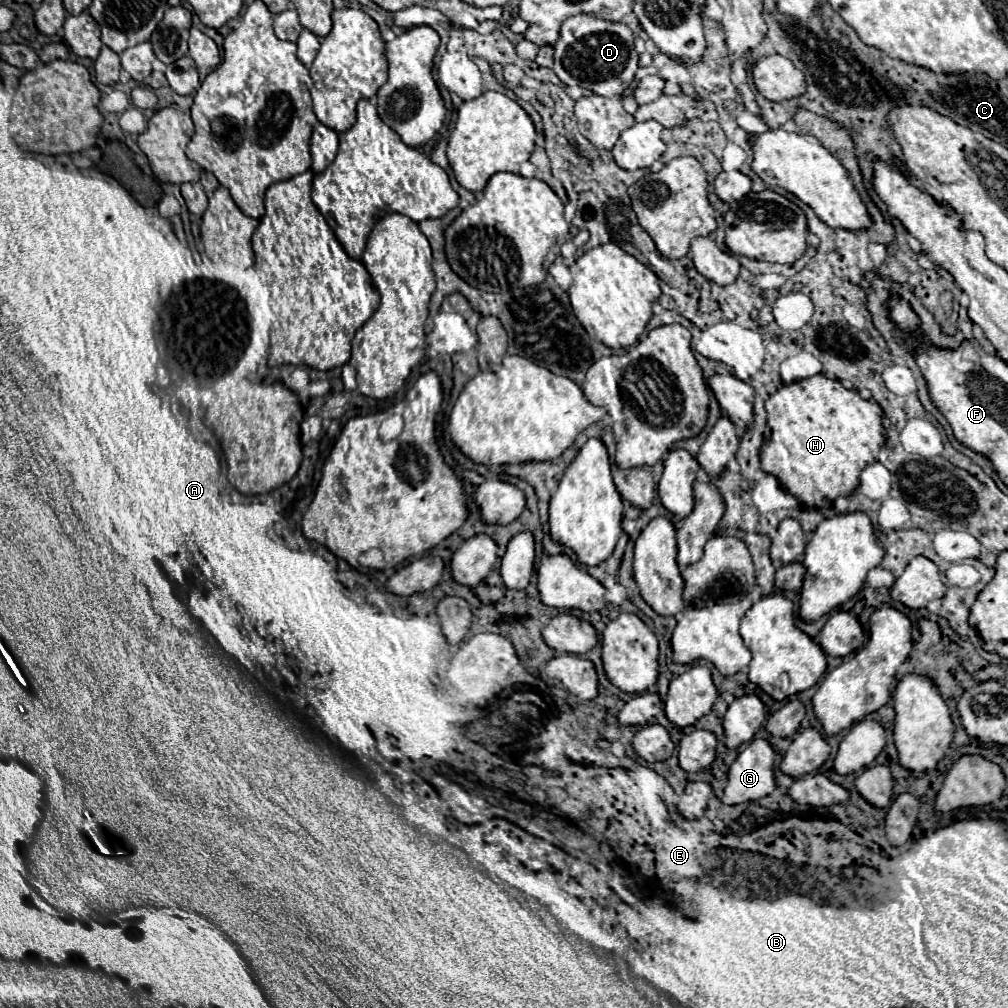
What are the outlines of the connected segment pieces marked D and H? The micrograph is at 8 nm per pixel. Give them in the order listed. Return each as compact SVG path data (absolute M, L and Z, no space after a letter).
M575 15L569 17L563 25L561 25L561 35L559 41L555 45L555 75L565 83L565 85L579 85L579 87L587 87L591 91L595 91L597 95L603 97L619 97L633 81L635 71L637 71L637 61L639 55L633 49L633 31L623 25L623 23L609 23L605 19L597 19L593 15Z
M823 375L783 385L767 399L765 409L771 437L761 447L761 469L777 477L785 491L805 507L817 507L821 501L835 501L839 495L851 495L859 485L861 471L877 461L877 453L885 443L881 407L875 401L861 399L857 391L849 391L839 381Z

